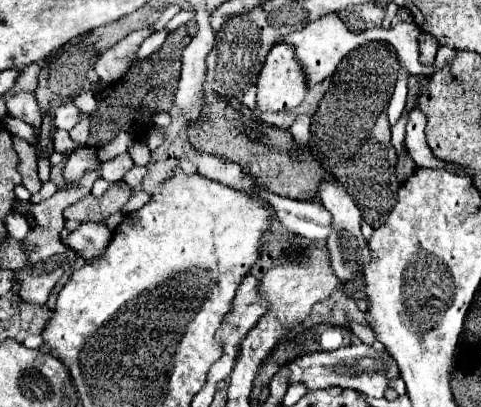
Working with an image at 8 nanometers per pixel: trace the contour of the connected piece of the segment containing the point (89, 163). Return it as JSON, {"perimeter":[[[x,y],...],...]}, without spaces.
{"perimeter":[[[83,147],[69,156],[65,168],[62,171],[66,183],[80,180],[86,171],[89,171],[96,165],[96,163],[100,162],[97,152],[91,150],[95,149],[91,147]]]}

